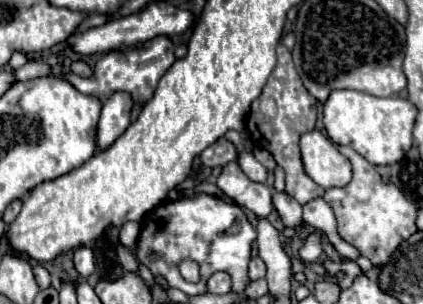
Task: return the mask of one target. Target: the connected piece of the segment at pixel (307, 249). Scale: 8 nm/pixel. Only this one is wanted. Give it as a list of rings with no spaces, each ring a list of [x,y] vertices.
[[[312,232],[303,247],[299,250],[299,255],[303,261],[317,261],[323,253],[322,235],[319,232]]]

